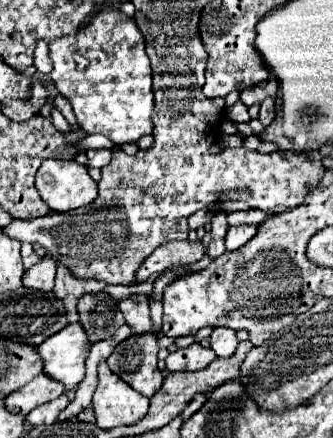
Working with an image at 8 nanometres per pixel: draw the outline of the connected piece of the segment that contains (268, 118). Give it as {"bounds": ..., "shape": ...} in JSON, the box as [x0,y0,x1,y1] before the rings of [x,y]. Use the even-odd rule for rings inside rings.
{"bounds":[259,98,275,126],"shape":[[[265,98],[261,102],[261,110],[259,110],[259,122],[263,126],[269,126],[275,118],[275,100],[273,98]]]}

